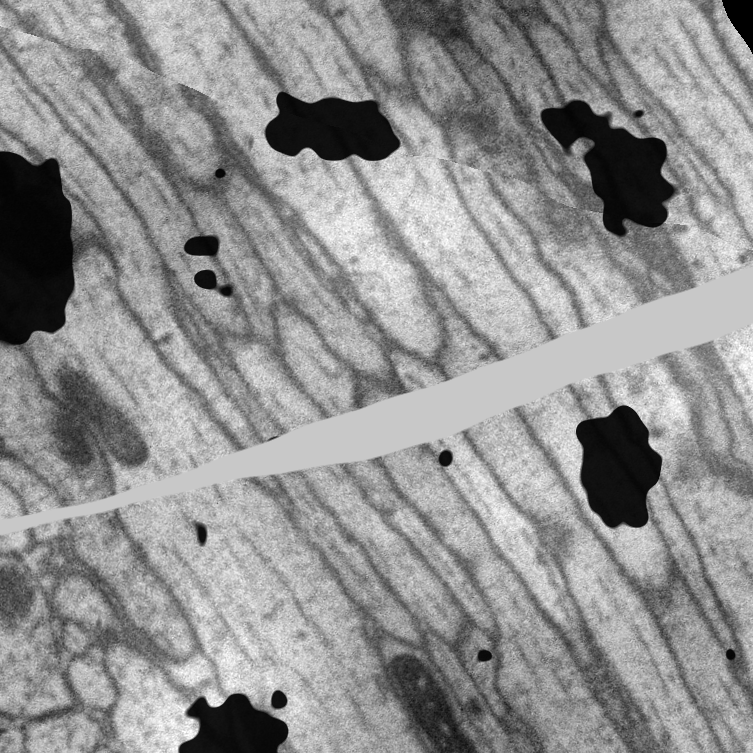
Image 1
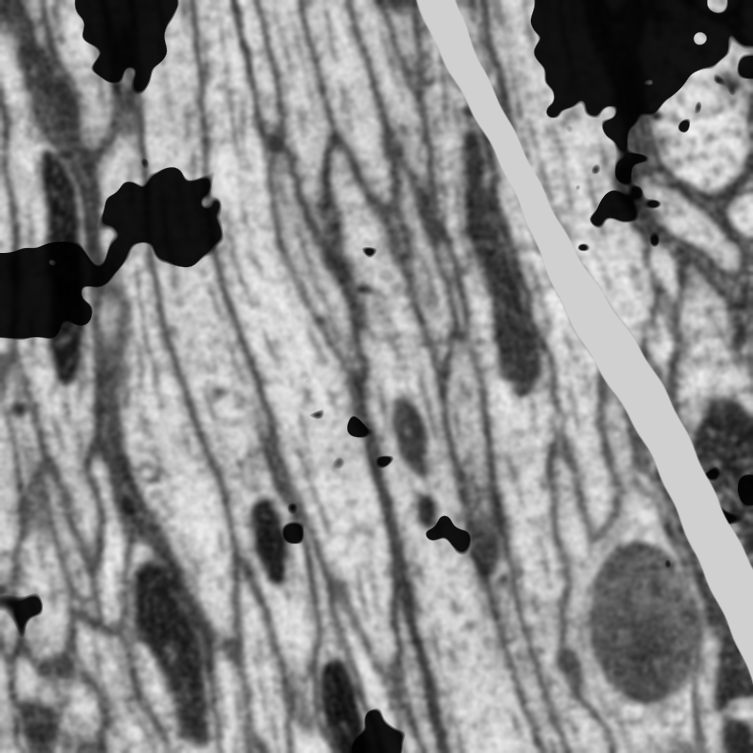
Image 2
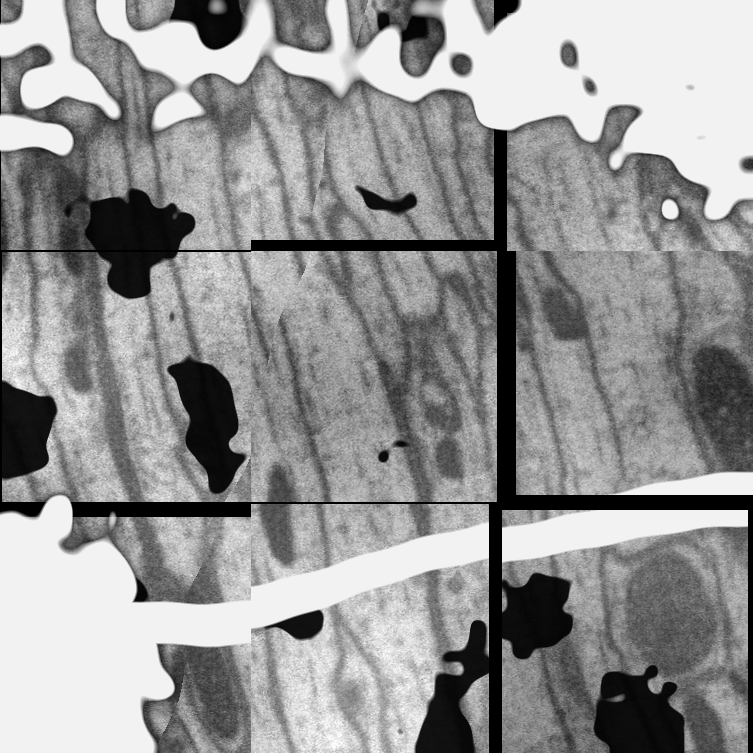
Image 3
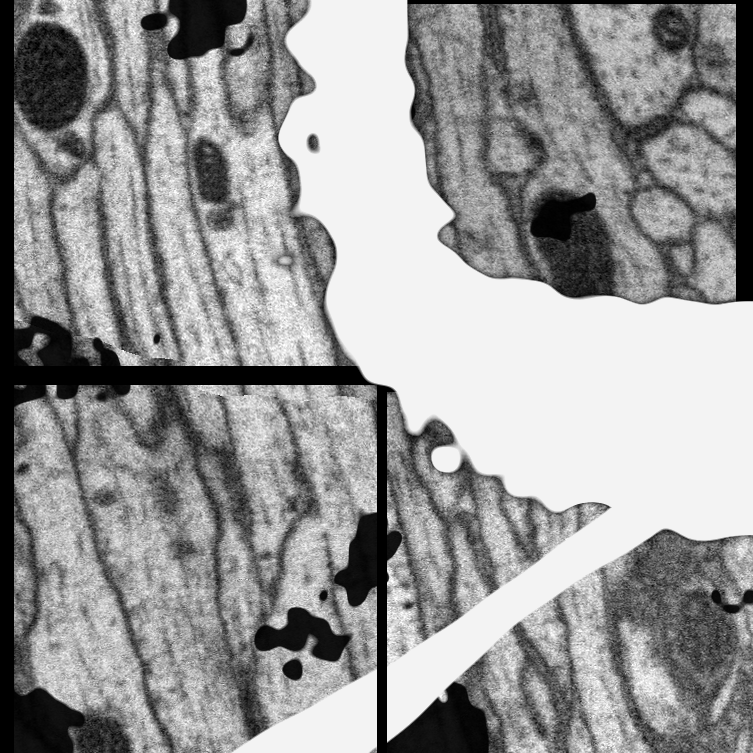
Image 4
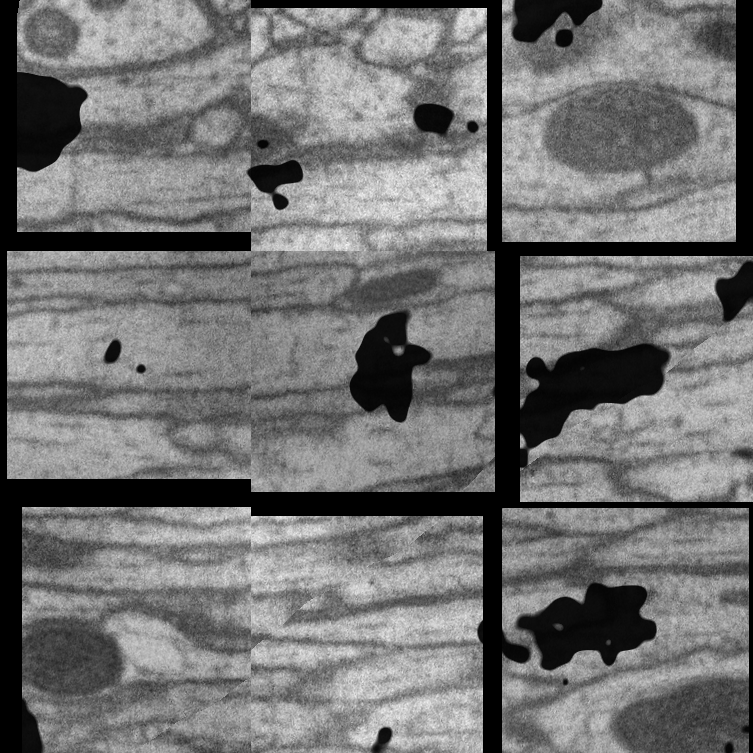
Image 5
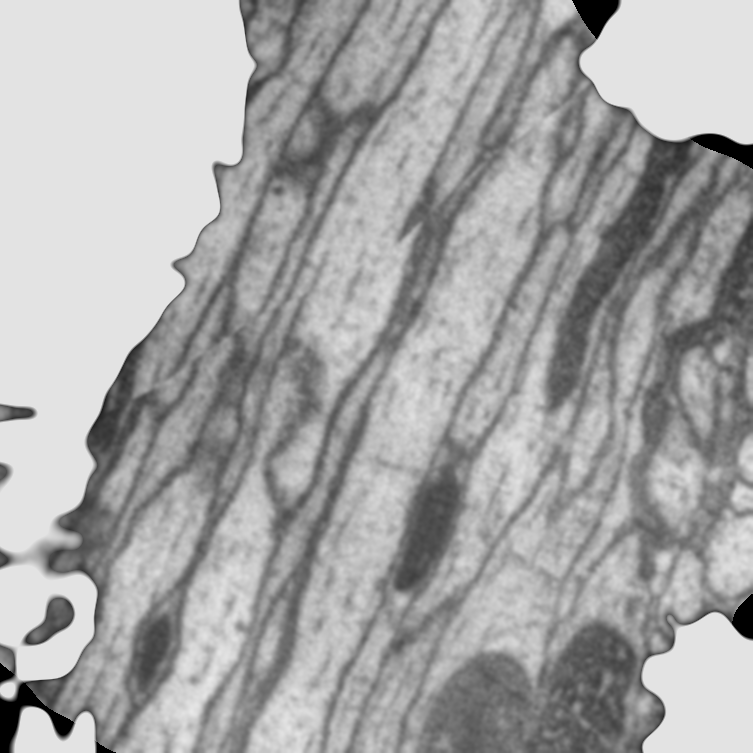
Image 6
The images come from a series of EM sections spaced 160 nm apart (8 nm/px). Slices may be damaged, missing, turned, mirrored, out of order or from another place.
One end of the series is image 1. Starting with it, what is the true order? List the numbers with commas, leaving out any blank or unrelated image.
1, 3, 2, 6, 5, 4

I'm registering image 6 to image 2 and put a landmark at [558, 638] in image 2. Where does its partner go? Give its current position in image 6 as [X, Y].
[404, 692]

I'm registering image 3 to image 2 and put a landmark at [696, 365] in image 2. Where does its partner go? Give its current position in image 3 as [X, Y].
[694, 332]

